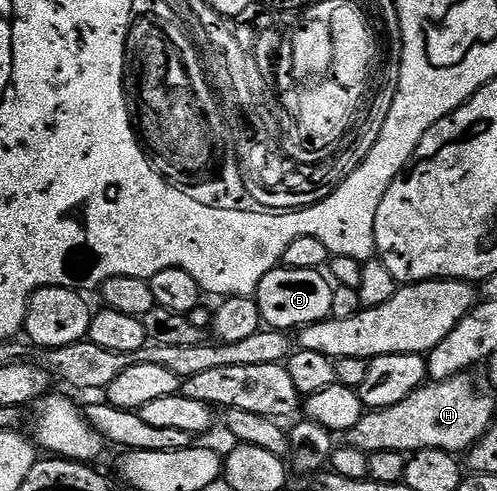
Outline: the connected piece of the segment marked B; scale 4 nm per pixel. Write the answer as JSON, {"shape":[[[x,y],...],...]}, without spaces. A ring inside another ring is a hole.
{"shape":[[[277,267],[264,276],[262,283],[258,283],[254,300],[260,312],[261,322],[267,328],[299,331],[306,325],[331,318],[330,303],[334,299],[333,288],[333,282],[321,270],[302,271]]]}

